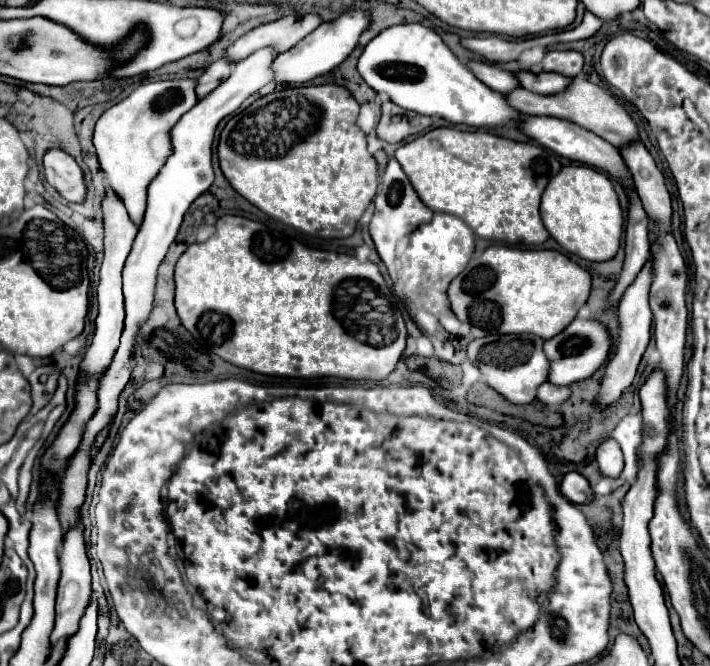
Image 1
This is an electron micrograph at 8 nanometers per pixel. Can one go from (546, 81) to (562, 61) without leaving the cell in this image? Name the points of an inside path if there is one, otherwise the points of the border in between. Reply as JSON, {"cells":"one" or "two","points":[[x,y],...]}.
{"cells":"two","points":[[528,70],[534,72],[535,74],[540,74],[541,72],[554,72],[558,75],[571,79]]}

